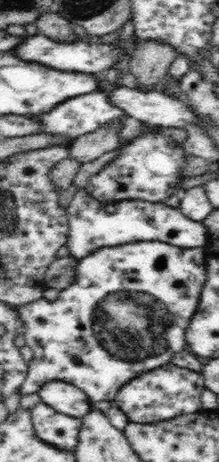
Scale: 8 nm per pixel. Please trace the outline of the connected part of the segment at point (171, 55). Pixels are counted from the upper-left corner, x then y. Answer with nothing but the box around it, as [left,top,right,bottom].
[129,41,177,90]

